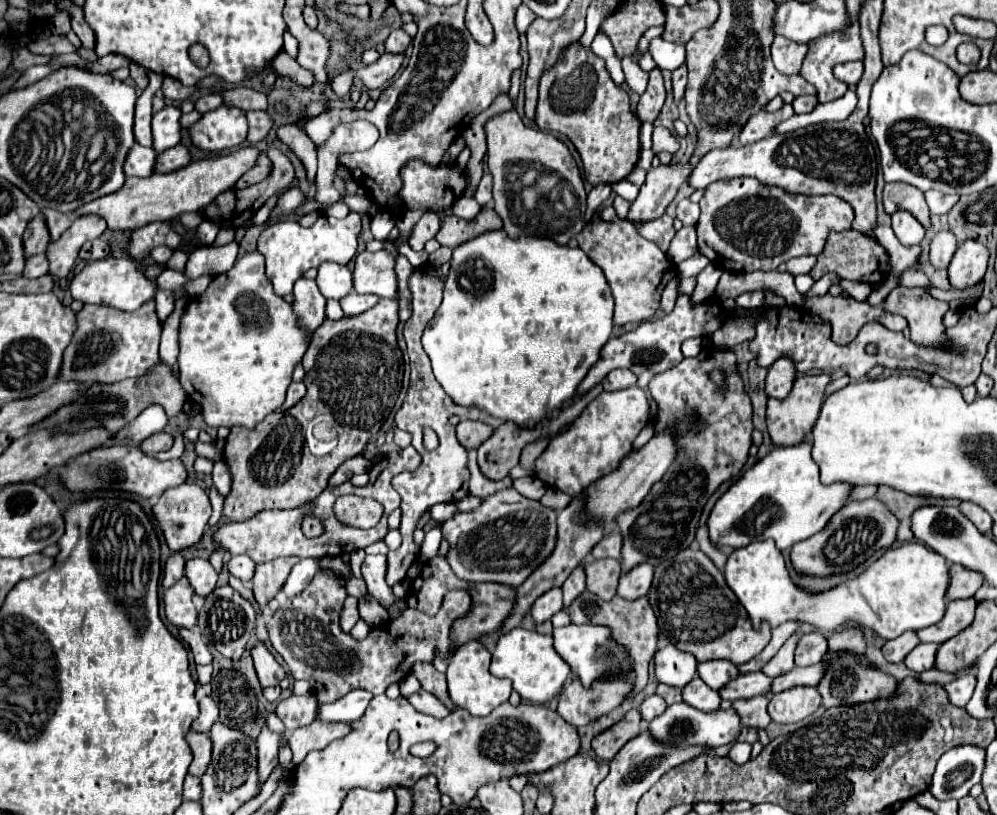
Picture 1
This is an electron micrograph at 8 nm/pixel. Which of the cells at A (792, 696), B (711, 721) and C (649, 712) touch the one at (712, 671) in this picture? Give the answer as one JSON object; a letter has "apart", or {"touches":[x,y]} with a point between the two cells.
{"A":"apart","B":"apart","C":"apart"}

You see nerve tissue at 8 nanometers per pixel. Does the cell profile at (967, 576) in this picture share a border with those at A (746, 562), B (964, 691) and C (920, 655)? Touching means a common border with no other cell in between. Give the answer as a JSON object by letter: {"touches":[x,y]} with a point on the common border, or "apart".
{"A":{"touches":[947,584]},"B":"apart","C":"apart"}

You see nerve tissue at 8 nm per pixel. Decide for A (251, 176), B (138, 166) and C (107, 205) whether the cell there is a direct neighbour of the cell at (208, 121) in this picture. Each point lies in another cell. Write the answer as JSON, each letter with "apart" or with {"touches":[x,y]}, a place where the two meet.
{"A":"apart","B":"apart","C":{"touches":[231,148]}}

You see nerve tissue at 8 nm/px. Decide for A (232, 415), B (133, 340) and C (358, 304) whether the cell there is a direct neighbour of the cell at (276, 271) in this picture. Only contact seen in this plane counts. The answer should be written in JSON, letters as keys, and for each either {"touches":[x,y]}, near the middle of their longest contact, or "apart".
{"A":{"touches":[266,275]},"B":"apart","C":"apart"}

